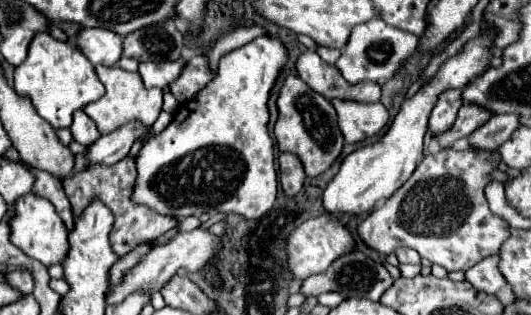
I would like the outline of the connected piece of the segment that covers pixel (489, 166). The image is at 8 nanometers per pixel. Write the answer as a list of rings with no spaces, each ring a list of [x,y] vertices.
[[[441,150],[439,154],[425,156],[413,176],[379,208],[375,208],[357,228],[361,240],[371,248],[385,256],[395,252],[397,248],[413,248],[421,254],[421,258],[431,260],[431,264],[439,264],[451,270],[469,270],[479,260],[493,256],[499,252],[501,244],[509,238],[509,224],[491,214],[487,200],[483,196],[483,188],[489,182],[489,174],[495,170],[495,162],[491,160],[491,152],[477,150]]]

